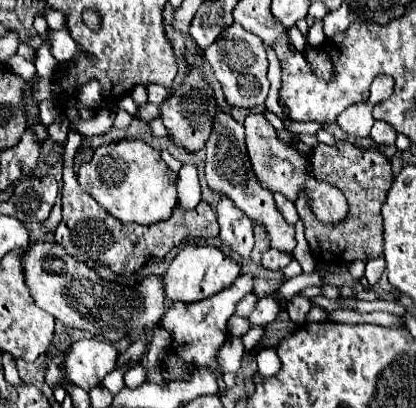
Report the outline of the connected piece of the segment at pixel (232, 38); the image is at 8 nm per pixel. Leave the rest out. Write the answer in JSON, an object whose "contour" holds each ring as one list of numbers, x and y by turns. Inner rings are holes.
{"contour":[[234,23,210,47,204,49,204,57,214,67,214,75,224,89,224,97,228,105,248,109,264,103,270,89,270,83,266,79,268,59,266,59,266,49,260,43,260,39,256,39,256,35,244,31,238,23]]}

